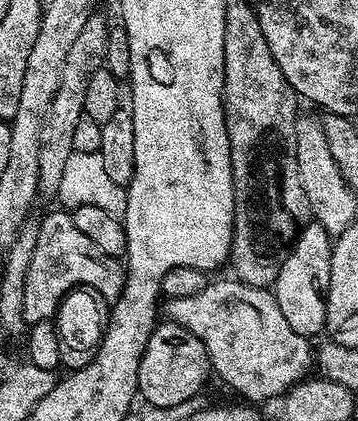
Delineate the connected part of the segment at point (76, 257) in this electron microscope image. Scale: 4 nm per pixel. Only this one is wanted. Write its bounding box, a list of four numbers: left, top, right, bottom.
[22,212,125,326]

